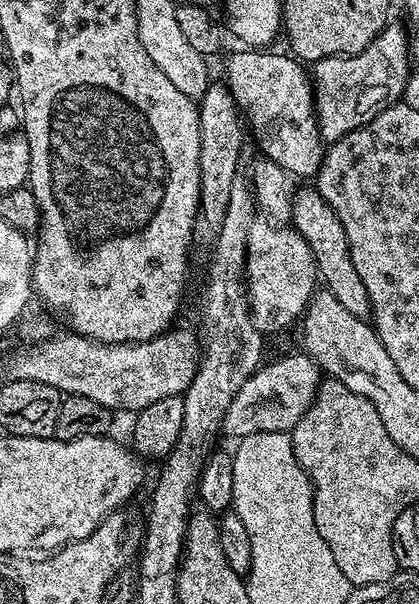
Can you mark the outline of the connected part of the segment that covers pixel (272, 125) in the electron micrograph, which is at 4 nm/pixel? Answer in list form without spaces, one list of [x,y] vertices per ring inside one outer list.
[[[244,52],[248,53],[234,53],[227,59],[224,81],[244,114],[249,132],[250,129],[254,132],[262,148],[261,156],[267,161],[275,161],[295,178],[313,178],[322,165],[324,142],[318,134],[318,114],[314,111],[311,74],[307,70],[305,73],[302,70],[305,68],[285,52]]]

